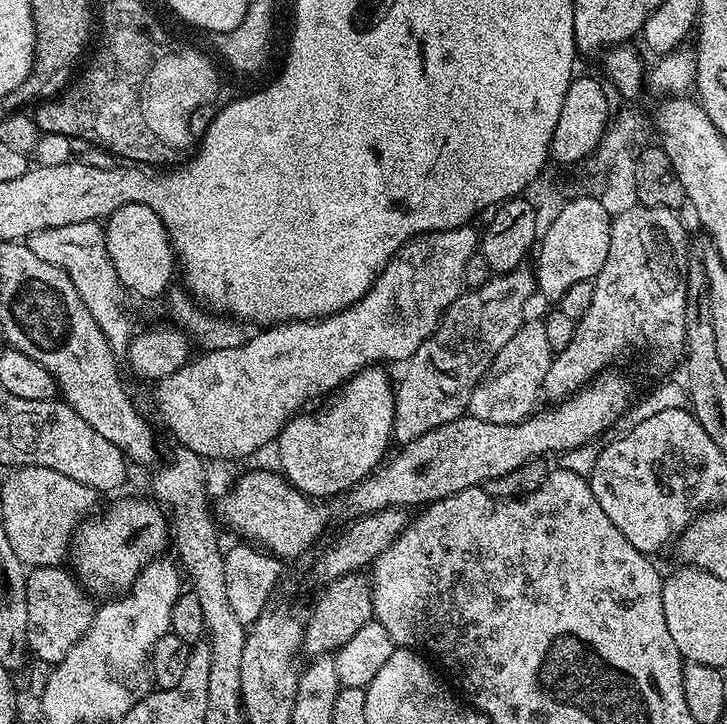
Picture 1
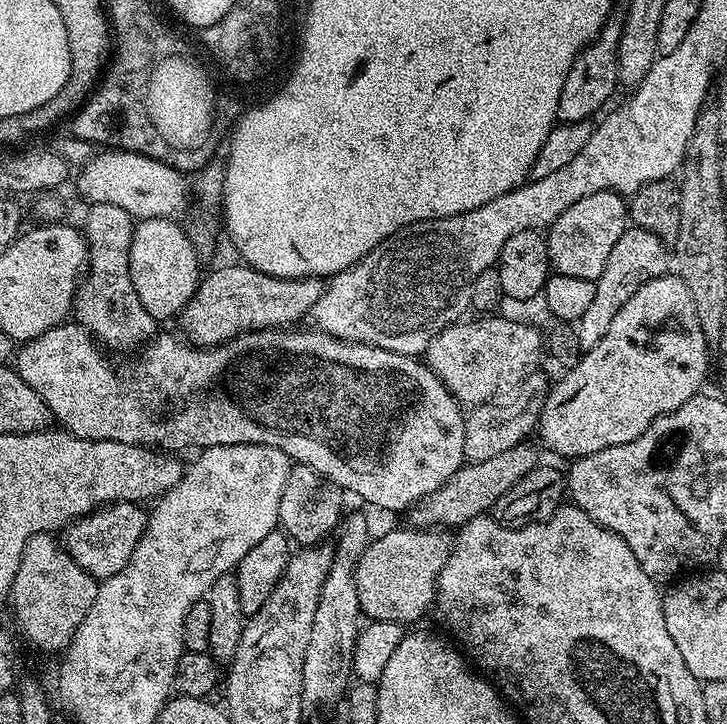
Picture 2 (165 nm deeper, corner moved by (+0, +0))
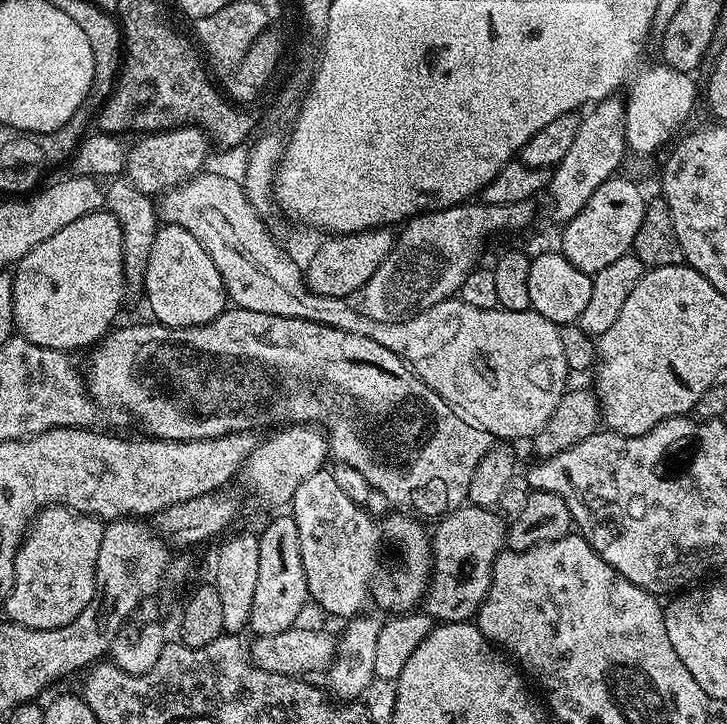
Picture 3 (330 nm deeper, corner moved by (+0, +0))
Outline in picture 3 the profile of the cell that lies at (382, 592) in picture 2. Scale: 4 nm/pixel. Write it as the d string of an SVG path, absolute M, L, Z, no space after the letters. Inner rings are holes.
M463 504L449 512L438 521L438 530L433 531L431 542L433 547L433 576L430 587L422 601L423 611L433 621L446 624L468 622L480 611L482 602L488 597L492 585L492 567L501 552L506 548L506 524L496 517L497 513L489 508Z

